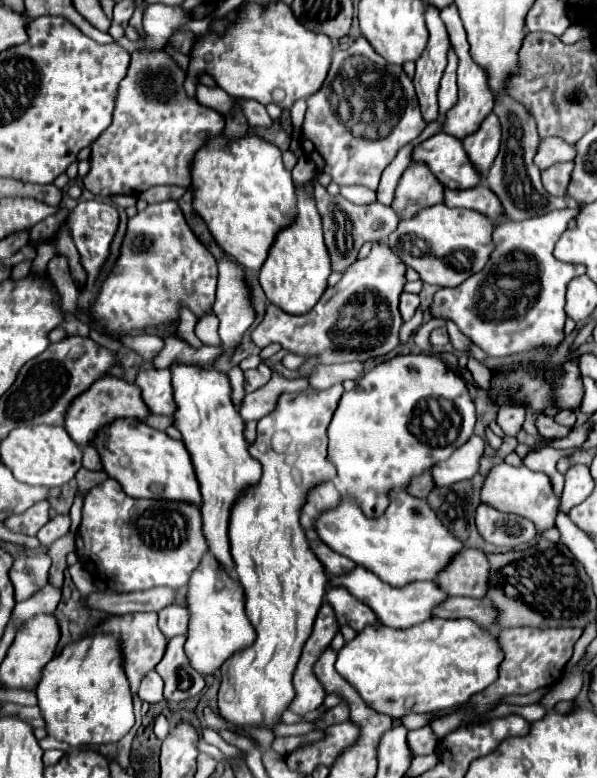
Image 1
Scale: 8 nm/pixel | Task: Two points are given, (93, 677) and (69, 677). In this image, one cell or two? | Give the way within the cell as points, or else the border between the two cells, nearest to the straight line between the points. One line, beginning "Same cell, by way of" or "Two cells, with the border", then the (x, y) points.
Same cell, by way of (82, 678)

